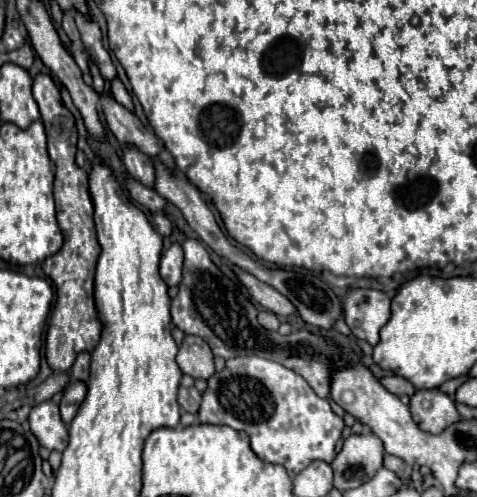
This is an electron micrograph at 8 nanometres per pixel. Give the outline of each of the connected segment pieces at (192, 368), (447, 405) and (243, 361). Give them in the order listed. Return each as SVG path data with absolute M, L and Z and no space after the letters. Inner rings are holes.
M185 336L179 354L177 354L177 364L183 374L189 374L193 378L209 378L215 372L213 366L213 352L209 344L199 338L199 336Z
M437 388L417 390L411 396L409 408L413 412L413 420L417 422L417 426L431 434L441 434L445 428L459 422L455 402Z
M237 356L227 360L225 368L209 378L209 386L203 392L197 416L201 424L225 424L233 430L245 432L251 438L251 450L265 462L281 464L291 478L307 468L313 460L331 462L335 458L335 444L345 426L343 420L331 410L329 400L317 396L299 374L279 362L259 356Z

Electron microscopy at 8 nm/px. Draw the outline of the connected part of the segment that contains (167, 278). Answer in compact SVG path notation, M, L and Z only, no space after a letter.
M173 244L159 262L159 274L167 286L177 286L181 282L181 266L183 266L183 252L179 244Z

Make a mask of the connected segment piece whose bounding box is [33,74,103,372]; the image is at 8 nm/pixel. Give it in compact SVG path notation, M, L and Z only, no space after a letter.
M37 74L33 78L33 96L41 110L41 120L45 124L49 140L49 156L55 167L53 196L57 206L57 222L65 236L63 248L43 262L43 272L51 278L57 290L57 300L49 318L47 338L45 338L45 358L55 372L67 372L75 362L79 352L93 352L101 336L101 320L97 316L93 286L95 286L95 266L97 266L97 234L93 222L93 198L89 192L89 174L75 162L77 152L77 128L71 128L71 116L67 114L61 94L49 74Z

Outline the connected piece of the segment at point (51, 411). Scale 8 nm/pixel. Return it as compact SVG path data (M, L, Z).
M51 400L37 404L29 414L31 432L37 436L39 444L49 450L63 452L69 440L67 426L61 420L59 406L55 406Z

